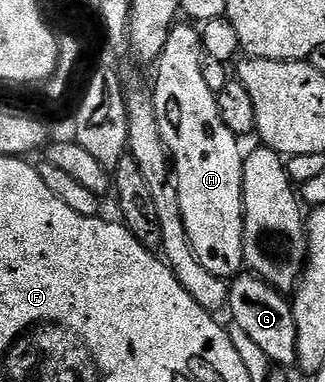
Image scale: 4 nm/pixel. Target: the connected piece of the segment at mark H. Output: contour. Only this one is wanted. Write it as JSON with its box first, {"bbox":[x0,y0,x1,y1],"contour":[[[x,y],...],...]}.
{"bbox":[155,21,244,277],"contour":[[[180,21],[171,30],[169,40],[165,40],[165,48],[161,52],[155,74],[155,107],[157,108],[157,124],[161,128],[163,145],[167,148],[170,161],[173,163],[173,181],[179,191],[179,207],[185,220],[185,232],[189,236],[189,244],[201,260],[201,265],[209,268],[213,276],[235,277],[244,269],[243,261],[243,160],[244,151],[239,151],[240,139],[225,124],[219,111],[219,99],[205,84],[203,71],[203,35],[190,21]]]}

